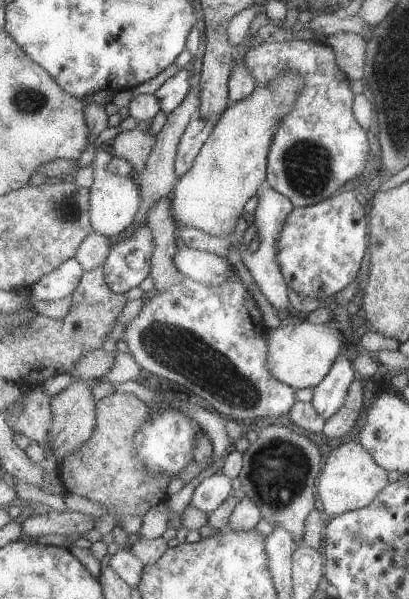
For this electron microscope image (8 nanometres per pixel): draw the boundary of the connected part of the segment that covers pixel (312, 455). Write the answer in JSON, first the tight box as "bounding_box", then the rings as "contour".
{"bounding_box":[239,426,322,548],"contour":[[[268,426],[257,430],[258,439],[250,444],[244,453],[244,462],[239,476],[242,483],[241,493],[259,506],[262,519],[267,520],[276,530],[284,529],[289,532],[299,548],[299,544],[304,541],[307,518],[314,509],[319,507],[317,487],[318,479],[322,474],[321,452],[315,442],[295,434],[285,426]]]}

